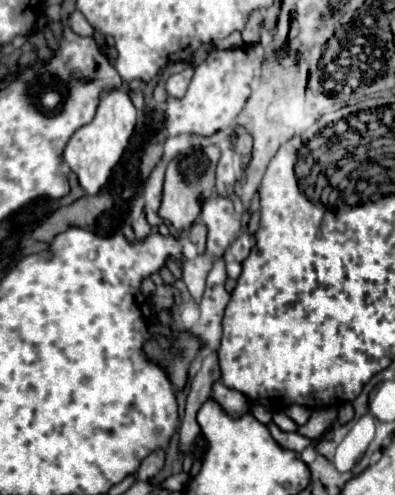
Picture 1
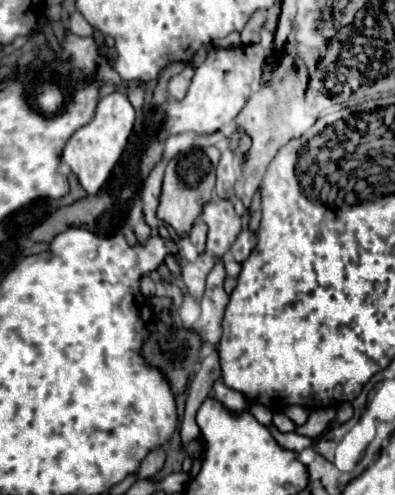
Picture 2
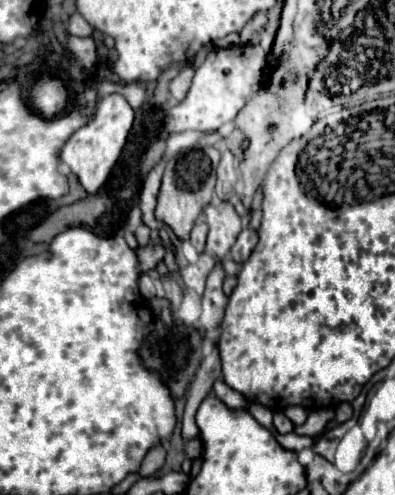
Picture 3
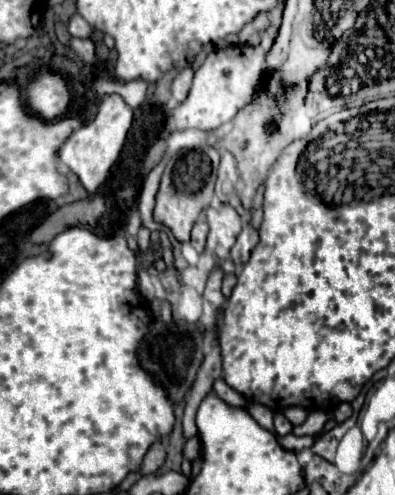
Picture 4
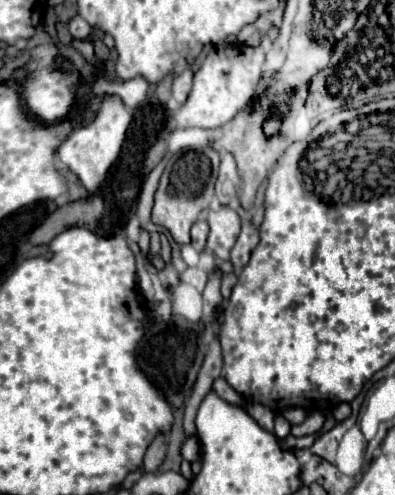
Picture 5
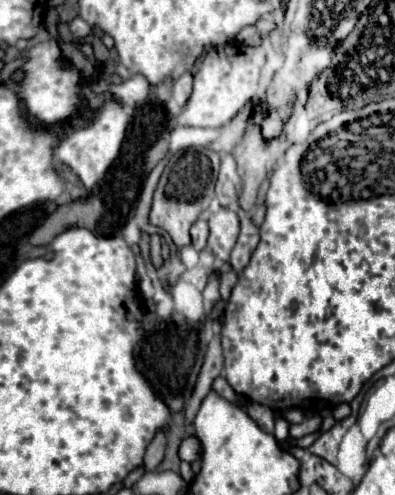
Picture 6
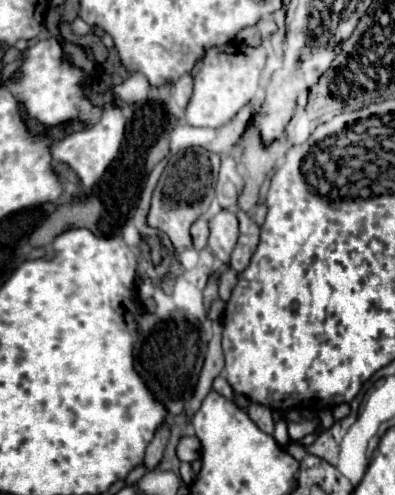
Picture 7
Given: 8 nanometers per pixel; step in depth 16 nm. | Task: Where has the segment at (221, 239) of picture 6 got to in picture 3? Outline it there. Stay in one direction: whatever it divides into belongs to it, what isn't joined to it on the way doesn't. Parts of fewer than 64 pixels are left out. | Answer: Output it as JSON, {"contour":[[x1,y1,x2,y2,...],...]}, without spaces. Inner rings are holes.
{"contour":[[228,202,218,204,218,206,208,206,204,214,206,214,206,222,210,226,206,252,210,250,214,256,218,256,222,260,222,258,226,258,226,254,230,252,232,244,236,242,236,238,240,234,240,216]]}

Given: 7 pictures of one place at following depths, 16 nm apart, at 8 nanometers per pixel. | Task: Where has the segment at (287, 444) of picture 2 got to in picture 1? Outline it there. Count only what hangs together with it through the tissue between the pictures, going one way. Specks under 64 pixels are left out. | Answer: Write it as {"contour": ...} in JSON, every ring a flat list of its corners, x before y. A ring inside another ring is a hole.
{"contour":[[272,422,268,424,268,430,272,432,274,440,282,446,282,448,288,448,288,450,294,450,294,452,302,452,306,446,312,444,312,440,308,440,306,436,300,436,296,432,280,432]]}

